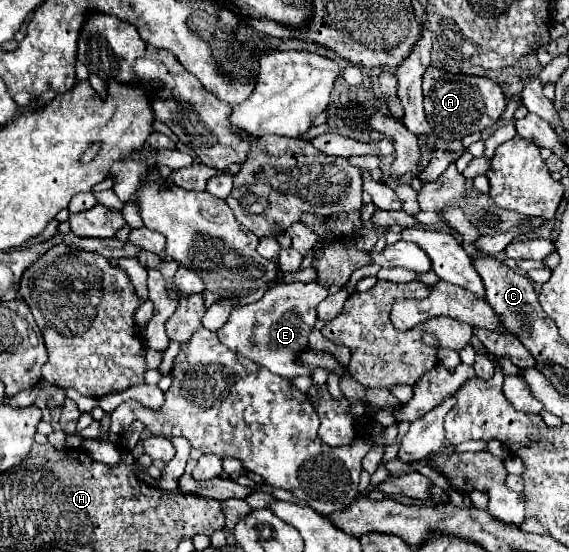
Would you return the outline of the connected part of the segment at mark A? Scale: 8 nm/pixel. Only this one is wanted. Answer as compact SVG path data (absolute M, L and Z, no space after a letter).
M429 66L429 70L425 72L423 92L425 92L427 120L433 126L433 132L437 132L439 140L445 142L461 140L467 134L493 128L501 120L507 106L505 94L493 80L479 78L479 76L447 74L433 66Z

